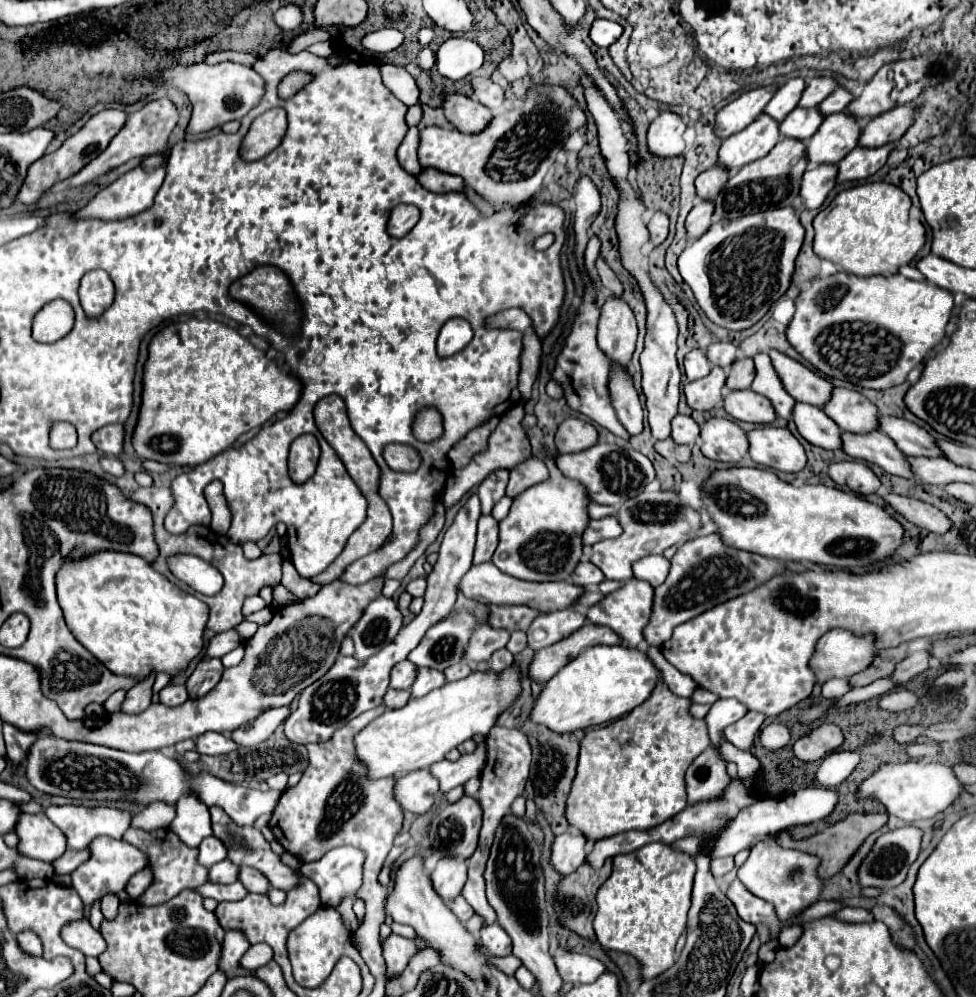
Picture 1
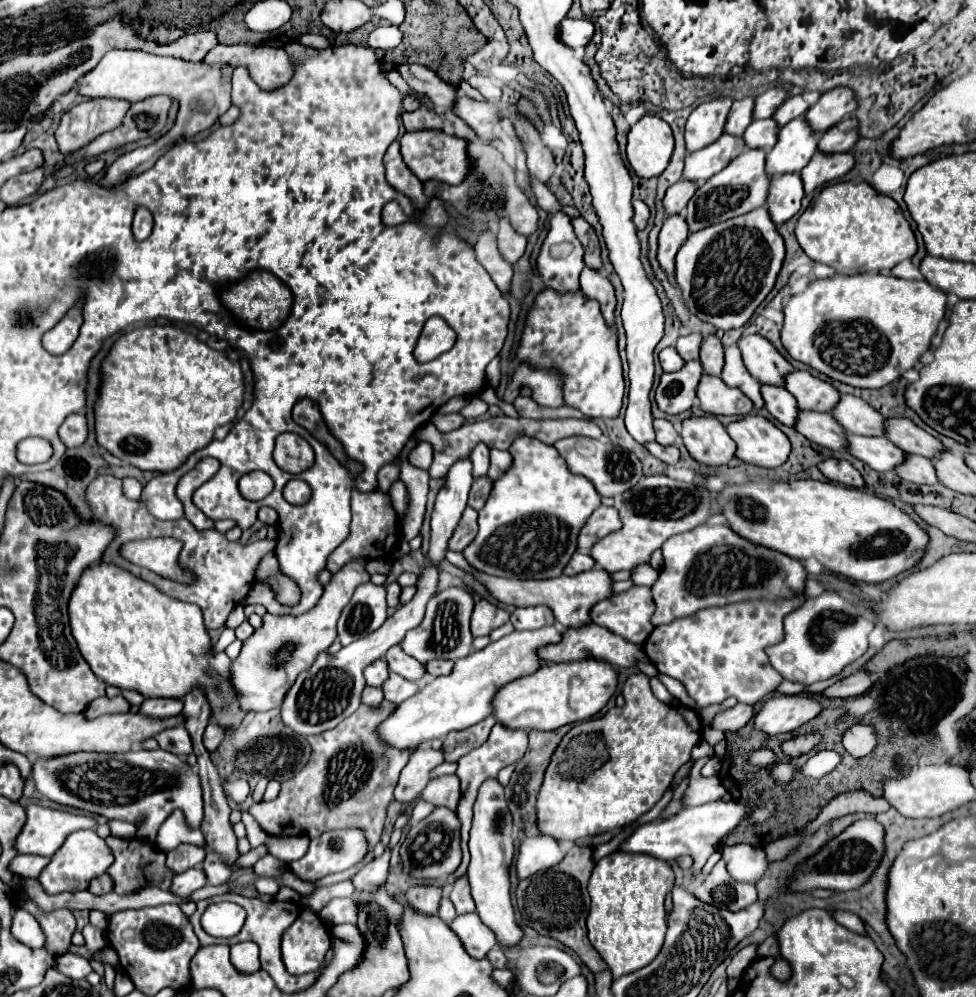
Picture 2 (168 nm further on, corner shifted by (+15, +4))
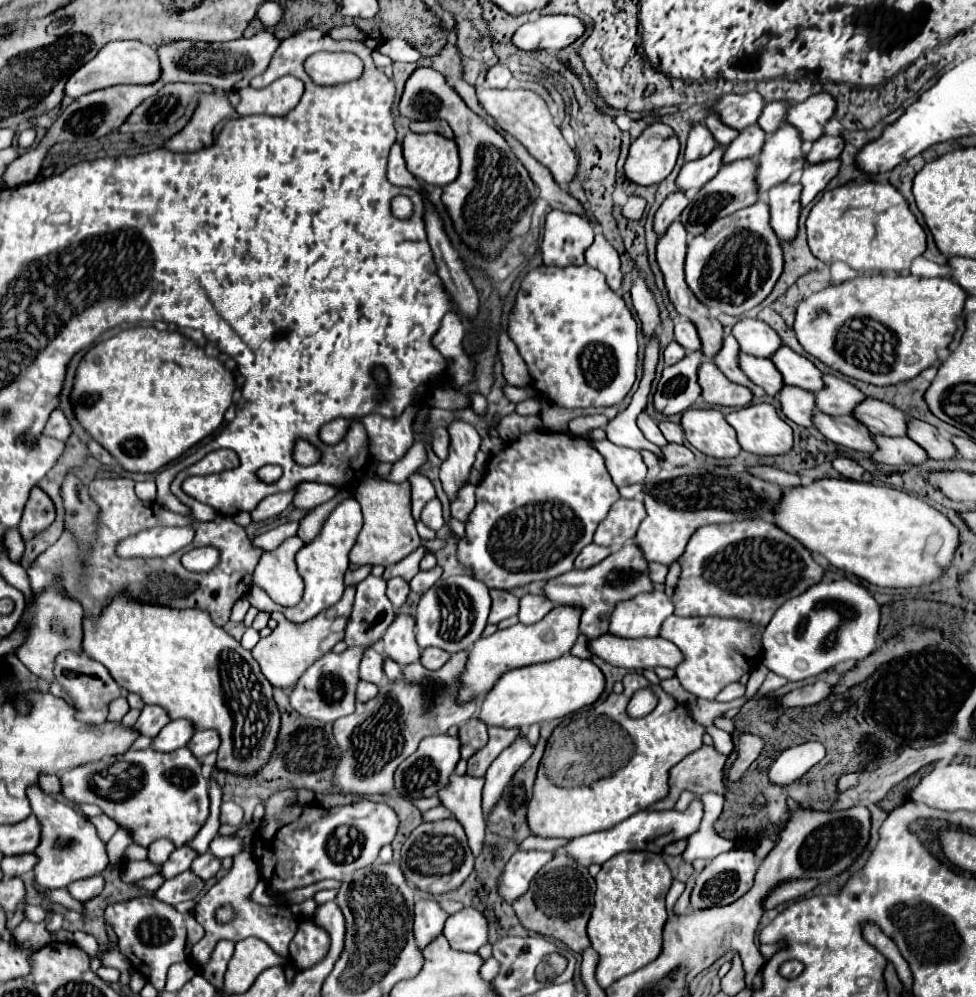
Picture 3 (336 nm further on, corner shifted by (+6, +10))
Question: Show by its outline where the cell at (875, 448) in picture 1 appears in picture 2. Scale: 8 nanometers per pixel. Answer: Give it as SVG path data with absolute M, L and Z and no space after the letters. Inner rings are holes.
M800 411L796 431L802 433L806 439L834 451L844 451L844 429L832 421L830 413L818 411Z

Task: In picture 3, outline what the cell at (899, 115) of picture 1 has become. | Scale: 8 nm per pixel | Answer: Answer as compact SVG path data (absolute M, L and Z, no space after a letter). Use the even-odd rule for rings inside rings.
M821 137L813 143L809 153L805 155L805 161L815 165L829 159L837 159L843 151L843 139L841 137Z

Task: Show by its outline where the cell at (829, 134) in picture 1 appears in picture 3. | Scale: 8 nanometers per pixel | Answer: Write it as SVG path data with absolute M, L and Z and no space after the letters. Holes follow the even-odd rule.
M783 123L765 139L757 159L757 193L767 193L771 187L789 179L793 171L805 165L805 145L797 129Z

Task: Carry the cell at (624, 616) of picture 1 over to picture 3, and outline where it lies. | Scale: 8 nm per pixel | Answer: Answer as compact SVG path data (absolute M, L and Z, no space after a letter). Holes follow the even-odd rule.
M663 591L641 593L637 599L621 601L615 607L609 633L623 639L657 637L669 615L673 615L673 603Z

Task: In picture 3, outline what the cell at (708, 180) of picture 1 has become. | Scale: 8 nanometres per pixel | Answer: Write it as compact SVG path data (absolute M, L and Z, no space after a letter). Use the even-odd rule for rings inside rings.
M673 193L673 195L669 195L665 201L663 201L663 205L657 209L657 213L655 213L655 219L653 219L653 231L655 231L655 235L657 237L661 237L665 231L667 231L667 227L675 221L675 219L679 219L679 215L681 215L681 211L687 207L687 197L683 195L683 193Z

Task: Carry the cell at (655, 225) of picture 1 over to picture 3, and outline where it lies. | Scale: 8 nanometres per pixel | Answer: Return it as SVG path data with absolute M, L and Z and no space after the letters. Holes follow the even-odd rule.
M631 195L631 197L627 199L627 203L621 207L621 213L623 213L623 217L627 217L627 219L641 219L643 209L645 209L645 199L641 199L641 197L637 197L637 195Z

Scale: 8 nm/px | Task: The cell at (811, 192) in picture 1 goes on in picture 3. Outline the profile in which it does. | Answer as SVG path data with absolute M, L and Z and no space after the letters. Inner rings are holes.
M781 183L767 193L767 205L771 213L771 229L779 241L793 241L797 237L797 221L801 211L801 185Z

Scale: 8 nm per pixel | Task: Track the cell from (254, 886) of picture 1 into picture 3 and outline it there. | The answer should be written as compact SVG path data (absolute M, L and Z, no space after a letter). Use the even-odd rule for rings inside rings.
M211 853L199 855L199 857L193 859L193 863L191 863L191 871L193 871L199 879L203 879L203 881L211 879L211 877L219 871L219 867L221 867L221 861L215 859L215 855L211 855Z

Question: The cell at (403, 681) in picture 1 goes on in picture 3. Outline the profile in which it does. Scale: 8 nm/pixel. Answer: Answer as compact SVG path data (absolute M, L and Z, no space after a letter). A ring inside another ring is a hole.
M373 647L365 649L365 655L361 657L361 667L359 675L363 681L379 685L383 679L383 655L377 653Z

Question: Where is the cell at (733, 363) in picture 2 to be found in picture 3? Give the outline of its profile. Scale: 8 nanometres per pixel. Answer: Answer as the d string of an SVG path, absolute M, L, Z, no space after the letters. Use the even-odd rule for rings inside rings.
M725 335L725 337L723 337L723 345L721 345L721 349L719 349L717 355L713 357L713 363L721 369L721 373L727 375L729 381L749 387L751 393L753 393L755 397L763 397L763 395L765 395L763 387L755 385L751 379L747 379L745 373L741 373L739 363L737 363L737 353L739 353L739 345L737 345L735 337L733 337L733 335Z

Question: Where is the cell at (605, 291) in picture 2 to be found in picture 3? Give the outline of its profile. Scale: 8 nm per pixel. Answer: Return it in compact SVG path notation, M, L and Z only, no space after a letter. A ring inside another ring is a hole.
M595 233L595 241L585 249L585 263L599 269L611 289L621 287L621 269L619 269L619 253L605 239L603 233Z

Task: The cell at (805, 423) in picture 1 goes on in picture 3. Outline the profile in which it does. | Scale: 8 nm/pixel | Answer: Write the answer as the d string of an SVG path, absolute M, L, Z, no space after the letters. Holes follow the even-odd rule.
M739 351L739 369L755 383L761 385L769 395L777 395L777 391L783 385L783 379L779 375L779 371L773 367L771 359L761 359L761 357L753 357L753 355L745 355Z

